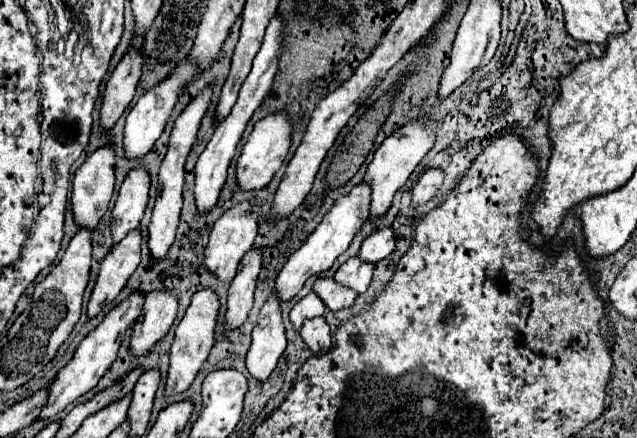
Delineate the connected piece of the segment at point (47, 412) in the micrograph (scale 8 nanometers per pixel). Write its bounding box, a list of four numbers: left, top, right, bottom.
[39,289,145,419]

